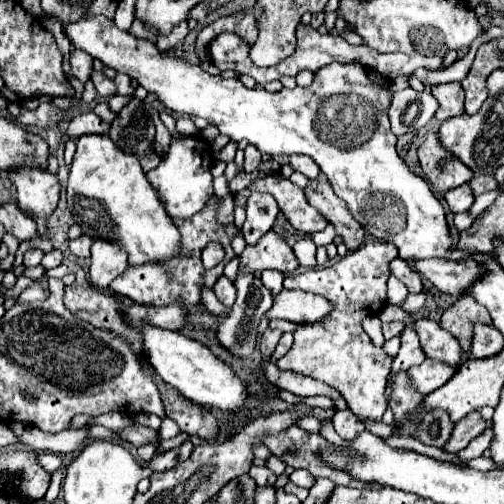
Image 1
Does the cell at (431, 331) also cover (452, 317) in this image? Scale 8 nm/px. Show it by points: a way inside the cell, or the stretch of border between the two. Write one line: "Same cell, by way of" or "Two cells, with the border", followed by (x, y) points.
Two cells, with the border (439, 323), (442, 329), (445, 329), (448, 333), (451, 333), (451, 336), (458, 339), (462, 349), (469, 354)

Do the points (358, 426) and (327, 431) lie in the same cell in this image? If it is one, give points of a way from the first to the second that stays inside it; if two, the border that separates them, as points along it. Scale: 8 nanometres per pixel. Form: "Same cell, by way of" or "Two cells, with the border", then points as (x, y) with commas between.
Two cells, with the border (331, 420), (332, 425), (334, 425), (334, 429), (336, 430), (336, 433), (338, 433), (338, 435), (340, 435), (342, 439), (348, 440), (350, 442)

